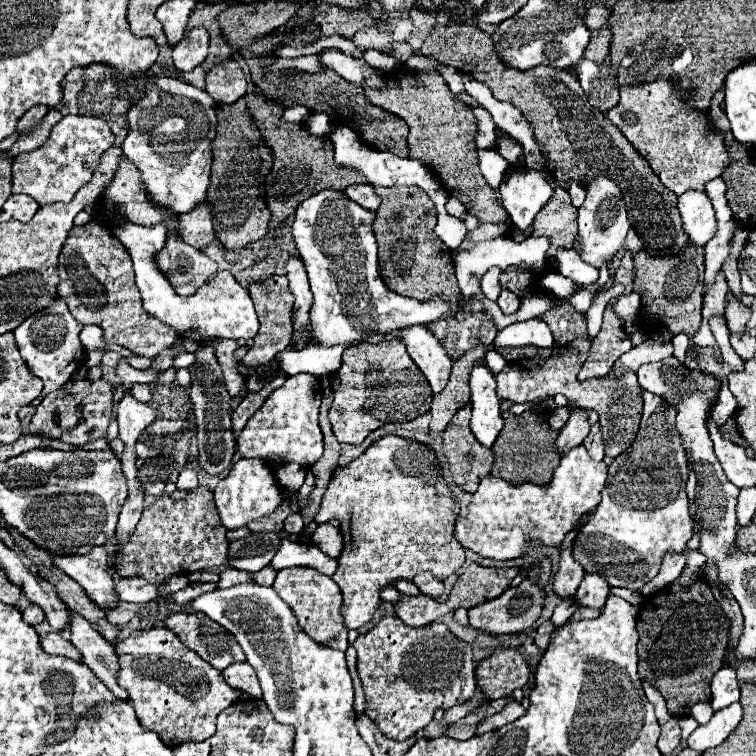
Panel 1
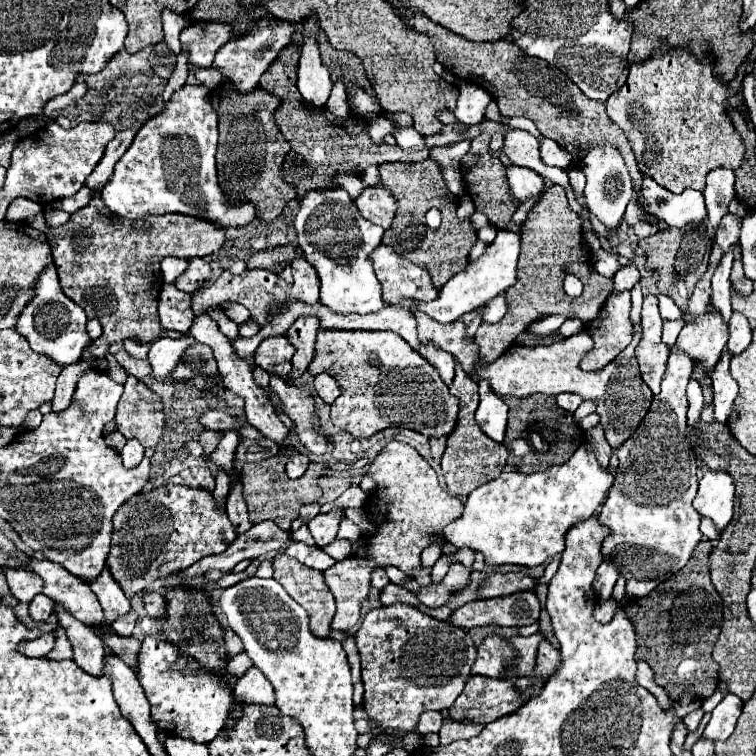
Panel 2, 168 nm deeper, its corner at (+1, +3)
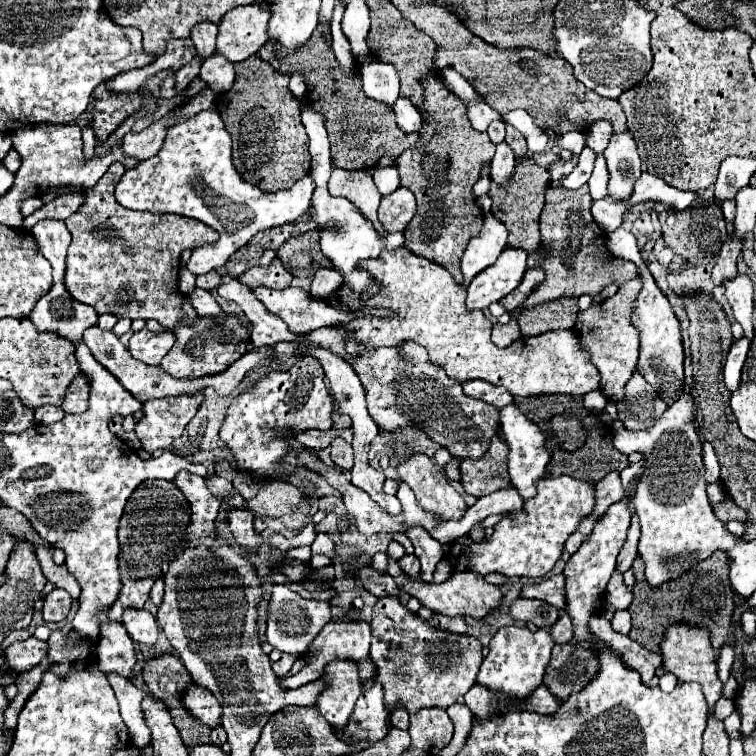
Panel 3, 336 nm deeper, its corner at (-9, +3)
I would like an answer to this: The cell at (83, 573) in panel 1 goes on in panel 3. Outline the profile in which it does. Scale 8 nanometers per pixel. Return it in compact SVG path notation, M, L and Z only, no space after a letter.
M126 609L124 611L124 627L128 635L144 645L156 645L158 641L158 623L152 613L148 611L136 611L136 609Z

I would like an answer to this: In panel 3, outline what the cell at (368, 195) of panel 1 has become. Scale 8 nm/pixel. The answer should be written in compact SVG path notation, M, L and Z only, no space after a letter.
M400 187L394 193L382 197L378 219L384 225L384 229L388 229L388 233L394 233L394 231L404 231L414 213L416 213L416 199L412 191Z

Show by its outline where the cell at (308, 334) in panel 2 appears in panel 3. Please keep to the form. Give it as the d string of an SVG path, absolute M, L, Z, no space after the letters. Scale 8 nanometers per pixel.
M300 357L298 363L292 365L286 373L268 373L254 385L250 385L246 391L242 391L238 397L234 397L220 427L220 439L236 457L240 471L250 471L258 477L282 477L286 475L282 467L282 457L290 453L288 437L304 433L308 429L322 429L322 431L332 429L332 411L334 411L334 397L326 387L322 365L314 357Z

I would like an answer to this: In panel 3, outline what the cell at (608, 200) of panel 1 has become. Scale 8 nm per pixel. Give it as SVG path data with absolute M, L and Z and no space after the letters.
M630 131L616 133L610 139L608 149L604 151L608 171L610 171L610 183L608 183L608 195L612 199L628 199L634 187L634 181L642 173L642 161L636 151L636 141Z

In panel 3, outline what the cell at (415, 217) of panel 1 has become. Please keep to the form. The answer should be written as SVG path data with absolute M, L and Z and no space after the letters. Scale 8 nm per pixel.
M436 75L422 77L420 83L424 87L422 109L428 117L422 123L420 141L414 149L406 149L398 157L396 165L402 187L410 189L418 201L418 211L404 229L406 247L414 255L440 263L456 283L462 283L460 257L468 241L480 233L480 225L484 221L472 187L480 179L482 167L492 161L496 145L486 133L480 133L470 125L466 103L446 91Z

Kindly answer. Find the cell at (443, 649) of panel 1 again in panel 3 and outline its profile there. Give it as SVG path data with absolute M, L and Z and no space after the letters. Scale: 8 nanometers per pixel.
M380 597L374 605L370 625L370 657L378 667L376 681L384 687L384 699L390 709L394 709L396 701L406 705L410 715L424 707L448 709L474 685L482 663L482 645L476 637L430 627L424 619L410 613L398 597Z

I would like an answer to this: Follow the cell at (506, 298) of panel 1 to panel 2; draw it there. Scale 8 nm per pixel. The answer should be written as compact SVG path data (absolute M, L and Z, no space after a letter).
M500 293L496 299L492 299L492 301L486 305L482 317L484 317L484 321L488 321L488 323L496 323L496 321L500 321L504 315L506 315L506 297L504 297L504 293Z

